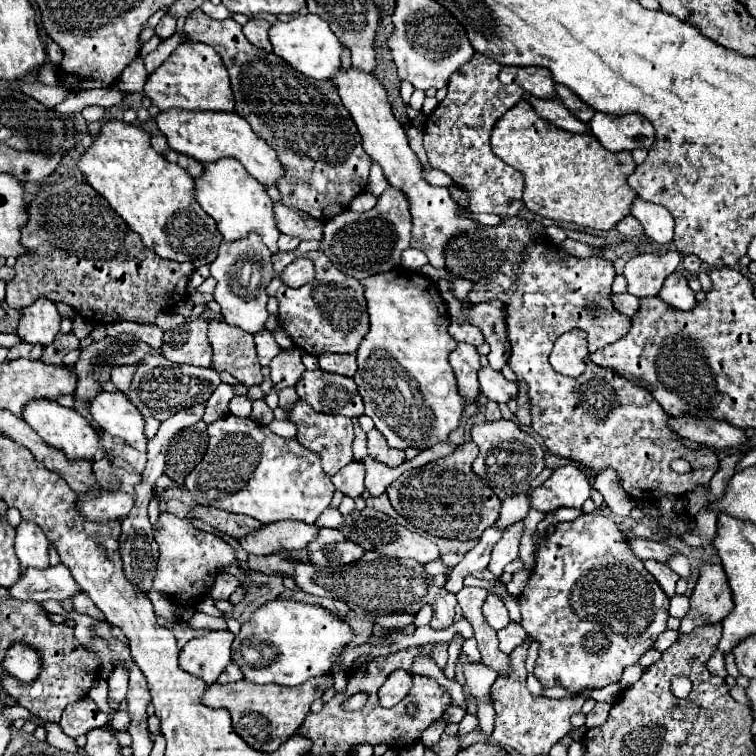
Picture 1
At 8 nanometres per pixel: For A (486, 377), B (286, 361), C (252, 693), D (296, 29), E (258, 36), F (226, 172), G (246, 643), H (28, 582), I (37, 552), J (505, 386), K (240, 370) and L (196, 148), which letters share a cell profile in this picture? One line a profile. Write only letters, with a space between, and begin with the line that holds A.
A J
B
C
D
E
F
G
H
I
K
L

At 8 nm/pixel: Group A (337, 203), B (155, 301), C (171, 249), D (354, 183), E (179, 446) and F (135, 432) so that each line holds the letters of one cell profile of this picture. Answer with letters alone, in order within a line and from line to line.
A D
B
C
E
F

